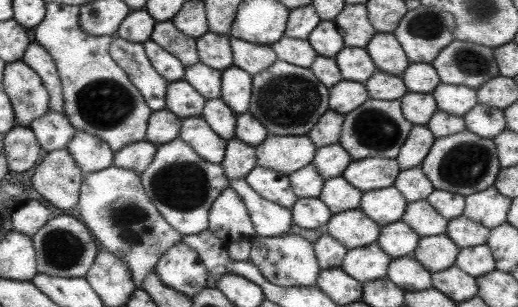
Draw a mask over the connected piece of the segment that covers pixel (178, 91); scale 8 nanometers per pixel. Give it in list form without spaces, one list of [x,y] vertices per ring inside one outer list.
[[[183,78],[167,82],[165,90],[165,109],[179,119],[190,116],[200,117],[204,97],[196,92]]]

